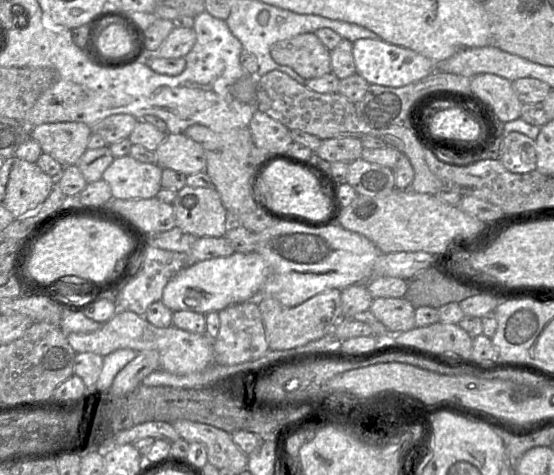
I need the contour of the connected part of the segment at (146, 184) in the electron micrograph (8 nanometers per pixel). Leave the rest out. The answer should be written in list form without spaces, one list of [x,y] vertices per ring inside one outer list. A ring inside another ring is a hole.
[[[131,156],[117,157],[102,175],[114,199],[150,199],[162,189],[162,170],[156,163],[142,163]]]

